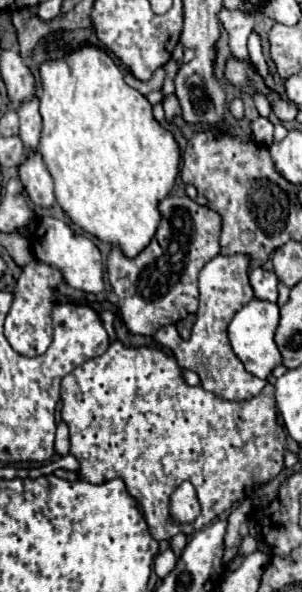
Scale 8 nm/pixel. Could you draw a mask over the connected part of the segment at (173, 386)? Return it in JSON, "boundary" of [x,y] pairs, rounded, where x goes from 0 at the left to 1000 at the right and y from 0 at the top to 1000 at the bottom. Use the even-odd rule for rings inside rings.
{"boundary":[[[381,576],[361,583],[361,590],[315,603],[315,606],[295,606],[288,613],[275,613],[268,620],[255,620],[248,627],[235,627],[209,647],[202,647],[202,677],[209,677],[209,688],[202,688],[202,704],[209,711],[228,718],[228,728],[242,735],[242,772],[268,782],[268,809],[295,813],[295,816],[348,816],[348,813],[368,813],[368,809],[407,809],[414,813],[414,823],[427,829],[427,836],[447,843],[460,863],[474,867],[487,887],[493,887],[493,897],[500,904],[526,914],[526,910],[566,910],[579,900],[639,900],[639,897],[659,897],[666,890],[679,890],[692,880],[705,880],[712,873],[725,873],[738,863],[752,863],[772,850],[798,846],[805,836],[811,836],[811,823],[844,823],[844,819],[871,819],[884,816],[891,809],[904,809],[911,802],[924,802],[924,796],[937,792],[937,769],[944,769],[944,731],[937,725],[917,718],[917,691],[911,691],[911,671],[904,671],[904,650],[884,647],[871,654],[871,660],[858,667],[844,667],[838,674],[818,674],[818,677],[752,677],[752,674],[732,674],[705,664],[685,664],[672,654],[632,654],[606,644],[606,623],[593,620],[586,606],[573,600],[553,600],[540,596],[533,590],[520,586],[421,586],[407,583],[401,576]],[[599,813],[632,813],[646,829],[652,829],[652,843],[659,843],[659,853],[666,853],[666,870],[626,883],[626,887],[606,887],[606,883],[579,883],[566,880],[560,873],[560,833],[579,833],[586,823],[599,819]]]}

